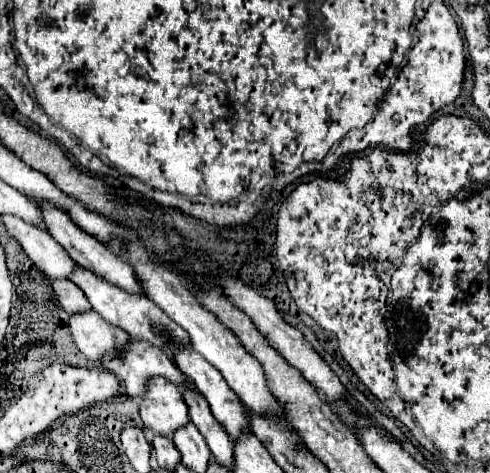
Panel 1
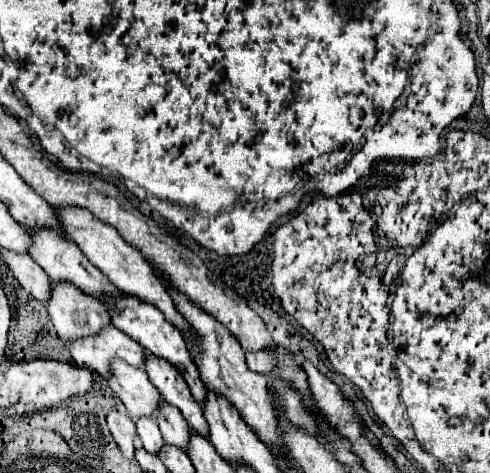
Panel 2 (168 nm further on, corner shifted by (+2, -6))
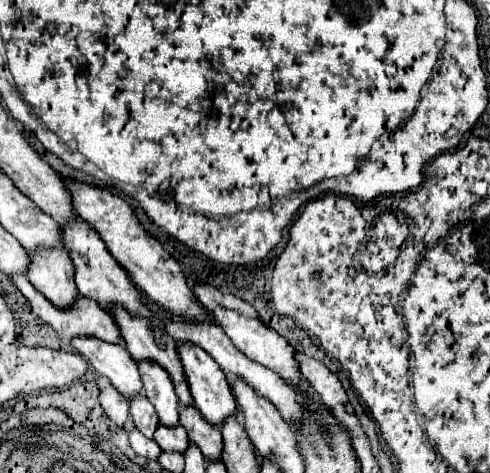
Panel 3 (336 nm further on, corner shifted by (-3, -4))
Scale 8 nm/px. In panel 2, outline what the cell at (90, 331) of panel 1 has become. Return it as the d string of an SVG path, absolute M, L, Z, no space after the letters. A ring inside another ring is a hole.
M52 282L48 314L58 336L68 344L90 334L100 334L112 324L110 314L100 306L98 300L86 296L66 282Z

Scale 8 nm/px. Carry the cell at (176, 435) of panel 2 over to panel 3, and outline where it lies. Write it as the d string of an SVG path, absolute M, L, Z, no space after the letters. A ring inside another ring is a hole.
M139 360L137 364L145 396L155 406L159 420L165 426L179 424L179 398L175 396L175 388L169 374L153 360Z

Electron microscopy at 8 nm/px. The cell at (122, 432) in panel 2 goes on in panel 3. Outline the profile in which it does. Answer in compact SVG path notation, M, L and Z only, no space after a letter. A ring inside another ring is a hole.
M105 386L99 388L99 404L103 408L103 412L119 426L125 426L125 420L129 416L129 402L113 388L113 386Z

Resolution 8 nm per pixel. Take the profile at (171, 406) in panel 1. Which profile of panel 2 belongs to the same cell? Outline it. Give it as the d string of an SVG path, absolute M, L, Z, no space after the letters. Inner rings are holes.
M122 360L112 362L112 376L106 380L114 394L122 400L132 420L154 418L160 410L162 394L150 382L148 374L140 368L132 368Z

